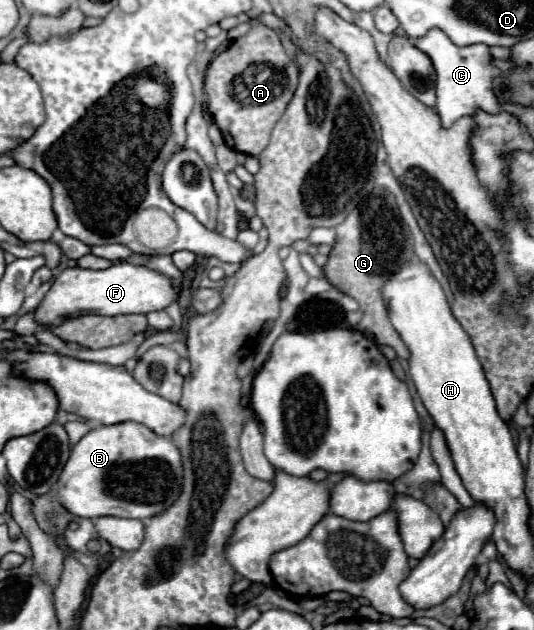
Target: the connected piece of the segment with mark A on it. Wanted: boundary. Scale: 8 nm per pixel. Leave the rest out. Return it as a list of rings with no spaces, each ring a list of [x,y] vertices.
[[[250,20],[252,28],[246,36],[234,40],[228,50],[220,52],[206,70],[204,90],[208,94],[208,110],[220,128],[226,146],[236,152],[258,156],[270,142],[270,132],[280,120],[298,86],[298,68],[286,56],[278,34]]]

